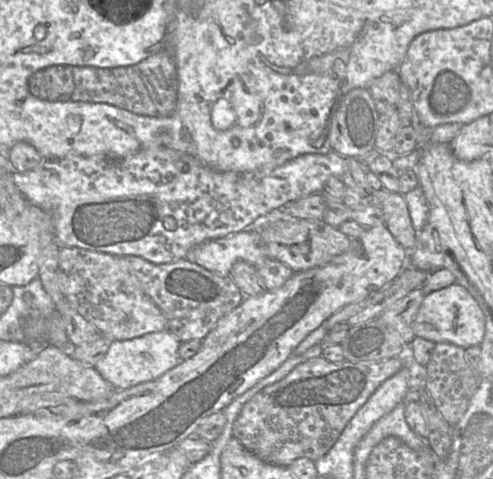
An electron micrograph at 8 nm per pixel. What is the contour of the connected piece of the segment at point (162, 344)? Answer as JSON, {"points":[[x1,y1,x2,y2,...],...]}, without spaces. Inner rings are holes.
{"points":[[168,329,147,333,133,339,113,340,105,356,94,367,116,389,127,389,155,380,179,364,180,344,181,341]]}

